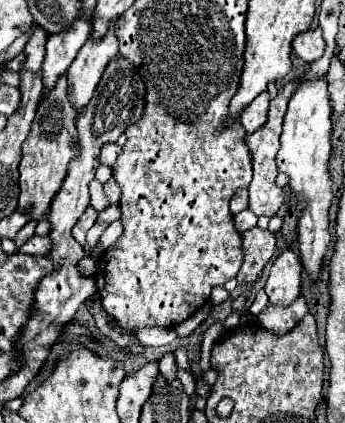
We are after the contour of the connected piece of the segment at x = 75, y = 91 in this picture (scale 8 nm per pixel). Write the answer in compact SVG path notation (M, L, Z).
M115 21L109 23L109 31L103 37L93 37L85 41L85 45L79 49L73 65L67 71L69 79L69 97L73 107L79 111L89 103L93 97L93 91L107 67L107 63L119 53L117 51L117 37L115 37Z

